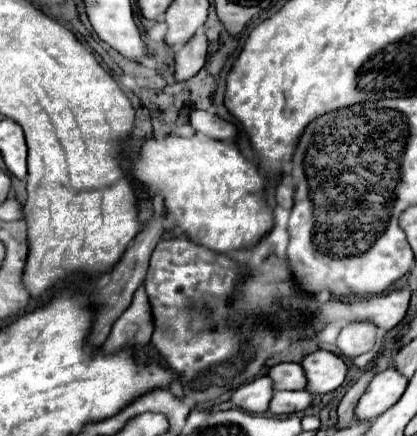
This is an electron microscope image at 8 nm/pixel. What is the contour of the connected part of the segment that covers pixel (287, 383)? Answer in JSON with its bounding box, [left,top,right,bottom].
[267,364,305,390]

